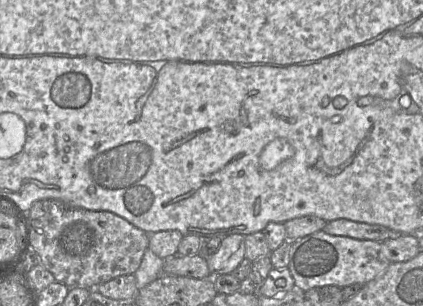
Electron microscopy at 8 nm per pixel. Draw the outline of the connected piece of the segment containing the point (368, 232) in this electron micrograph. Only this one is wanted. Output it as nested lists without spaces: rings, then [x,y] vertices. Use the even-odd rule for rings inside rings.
[[[337,219],[327,222],[322,230],[331,235],[378,242],[397,238],[401,235],[407,235],[391,230],[385,226],[356,222],[348,219]]]

